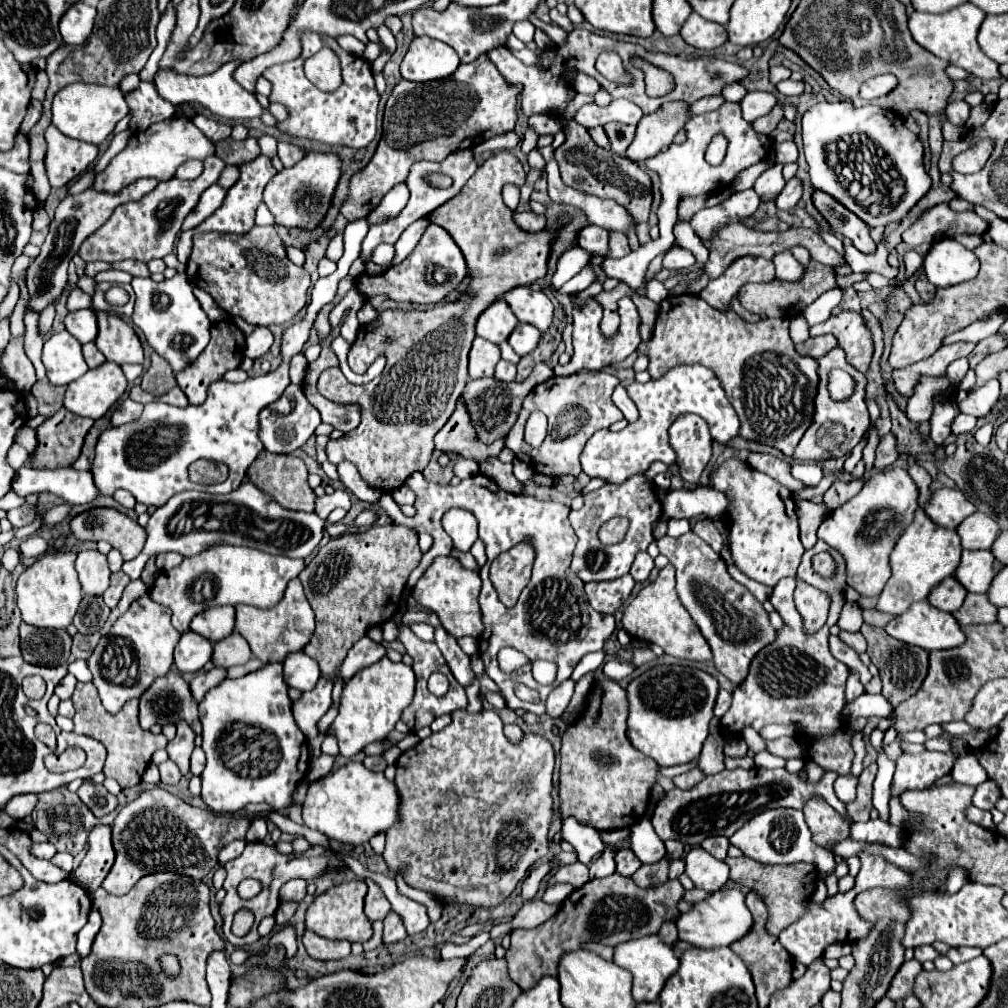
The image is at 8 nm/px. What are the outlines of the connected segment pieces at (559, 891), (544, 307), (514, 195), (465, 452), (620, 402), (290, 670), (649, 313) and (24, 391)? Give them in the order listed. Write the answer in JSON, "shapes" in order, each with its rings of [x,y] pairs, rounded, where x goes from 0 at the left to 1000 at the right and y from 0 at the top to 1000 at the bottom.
{"shapes":[[[[555,875],[555,877],[549,877],[541,883],[541,889],[539,889],[539,895],[543,897],[551,897],[551,895],[559,895],[570,881],[566,877],[561,877],[561,875]]],[[[517,284],[505,288],[503,292],[499,292],[499,296],[507,304],[515,319],[529,321],[537,329],[541,329],[547,323],[549,302],[539,290],[531,290],[525,284]]],[[[509,183],[501,185],[501,187],[499,187],[499,200],[501,200],[503,206],[511,208],[513,202],[515,202],[515,187],[509,185]]],[[[457,397],[453,399],[453,407],[445,415],[445,419],[432,433],[432,444],[436,448],[449,448],[461,454],[469,454],[473,458],[495,450],[495,446],[487,446],[487,442],[481,442],[473,437],[465,409]]],[[[614,381],[614,383],[610,385],[610,389],[608,389],[608,399],[610,399],[610,403],[620,411],[620,417],[622,417],[624,421],[634,415],[634,409],[632,409],[630,399],[624,395],[622,387],[620,387],[616,381]]],[[[289,647],[281,657],[281,671],[285,681],[305,687],[314,679],[318,665],[316,659],[303,647]]],[[[632,286],[628,290],[628,296],[626,296],[634,308],[634,313],[636,313],[636,337],[642,339],[648,331],[648,325],[650,325],[650,317],[652,317],[652,308],[654,308],[654,302],[646,300],[640,292],[640,286]]],[[[11,335],[9,343],[5,345],[5,351],[1,355],[1,365],[9,371],[9,375],[15,377],[17,389],[21,393],[27,393],[31,389],[31,383],[35,381],[37,375],[35,375],[35,365],[31,361],[31,357],[23,349],[23,335],[21,337]]]]}

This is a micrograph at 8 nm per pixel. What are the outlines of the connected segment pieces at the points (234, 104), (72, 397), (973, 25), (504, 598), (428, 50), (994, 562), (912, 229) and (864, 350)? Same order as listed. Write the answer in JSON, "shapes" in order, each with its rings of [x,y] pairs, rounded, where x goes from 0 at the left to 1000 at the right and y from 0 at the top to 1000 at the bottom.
{"shapes":[[[[239,60],[223,62],[215,71],[211,71],[207,75],[186,75],[186,73],[174,73],[172,69],[158,69],[154,75],[154,83],[156,83],[158,93],[172,103],[191,101],[191,103],[203,105],[205,109],[209,109],[211,113],[221,115],[221,117],[247,119],[247,117],[259,115],[259,105],[251,91],[241,89],[241,85],[237,85],[233,81],[233,77],[229,77],[229,69],[233,69],[233,65],[240,63]]],[[[104,359],[66,383],[63,403],[84,415],[100,415],[124,389],[126,377],[114,359]]],[[[957,2],[936,14],[906,12],[902,16],[902,30],[906,34],[906,40],[912,46],[916,46],[924,54],[939,60],[941,63],[951,65],[969,77],[977,77],[977,79],[993,77],[989,62],[979,58],[969,44],[969,32],[971,32],[971,24],[975,22],[975,18],[977,18],[977,12],[973,8],[967,8],[963,2]]],[[[513,540],[507,546],[503,546],[499,552],[495,552],[487,560],[485,573],[495,589],[495,595],[501,601],[511,601],[517,585],[523,581],[527,573],[527,562],[529,562],[531,548],[525,540]]],[[[426,36],[410,38],[400,62],[398,73],[408,81],[428,81],[445,77],[455,65],[453,52]]],[[[955,546],[947,573],[959,587],[977,589],[991,563],[993,558],[981,546]]],[[[930,202],[916,210],[916,214],[906,220],[898,228],[898,242],[908,246],[912,242],[926,242],[936,236],[943,236],[947,232],[975,232],[979,230],[981,222],[971,216],[965,208],[961,210],[943,210],[941,202]]],[[[836,308],[830,313],[818,317],[816,321],[805,323],[803,331],[826,331],[832,339],[832,345],[838,347],[840,359],[852,369],[860,369],[866,351],[866,339],[852,310]]]]}

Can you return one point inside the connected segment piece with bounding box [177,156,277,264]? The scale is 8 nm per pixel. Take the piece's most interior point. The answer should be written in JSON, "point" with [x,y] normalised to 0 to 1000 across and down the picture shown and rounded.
{"point":[235,211]}

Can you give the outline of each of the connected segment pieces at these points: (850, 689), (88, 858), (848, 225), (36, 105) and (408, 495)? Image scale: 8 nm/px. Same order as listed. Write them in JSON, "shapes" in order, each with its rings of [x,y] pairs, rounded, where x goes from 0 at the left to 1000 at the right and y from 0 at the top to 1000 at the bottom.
{"shapes":[[[[844,667],[842,675],[840,675],[840,683],[838,683],[838,696],[846,696],[856,687],[858,685],[856,685],[856,679],[852,677],[852,669],[850,667]]],[[[94,819],[88,827],[88,843],[78,861],[70,865],[70,873],[78,875],[88,887],[100,879],[114,855],[114,843],[110,837],[110,819]]],[[[809,190],[807,202],[816,212],[816,216],[824,222],[824,228],[828,232],[842,236],[846,240],[846,244],[858,252],[868,250],[870,242],[864,238],[860,222],[856,218],[852,218],[846,210],[838,208],[838,204],[834,204],[828,196],[824,196],[822,192]]],[[[31,98],[30,104],[28,106],[25,119],[23,119],[23,123],[21,123],[21,131],[27,135],[29,133],[29,129],[33,127],[33,123],[38,121],[39,117],[42,113],[42,101]]],[[[404,480],[396,482],[392,488],[390,488],[390,496],[398,502],[398,500],[410,500],[412,498],[412,490],[404,484]]]]}

